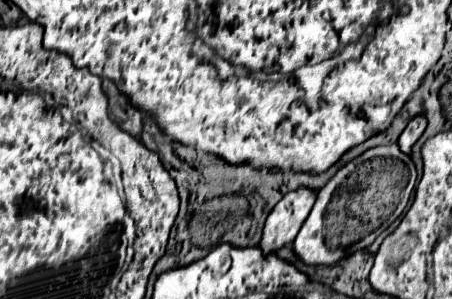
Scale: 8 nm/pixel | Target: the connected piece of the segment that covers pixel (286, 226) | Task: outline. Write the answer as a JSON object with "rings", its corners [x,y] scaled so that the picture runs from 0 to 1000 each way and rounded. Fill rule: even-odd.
{"rings":[[[659,629],[637,642],[597,709],[588,756],[584,756],[584,789],[575,809],[575,829],[584,849],[606,843],[633,816],[646,816],[655,783],[664,776],[673,736],[681,729],[695,676],[699,676],[704,635],[677,635]]]}

